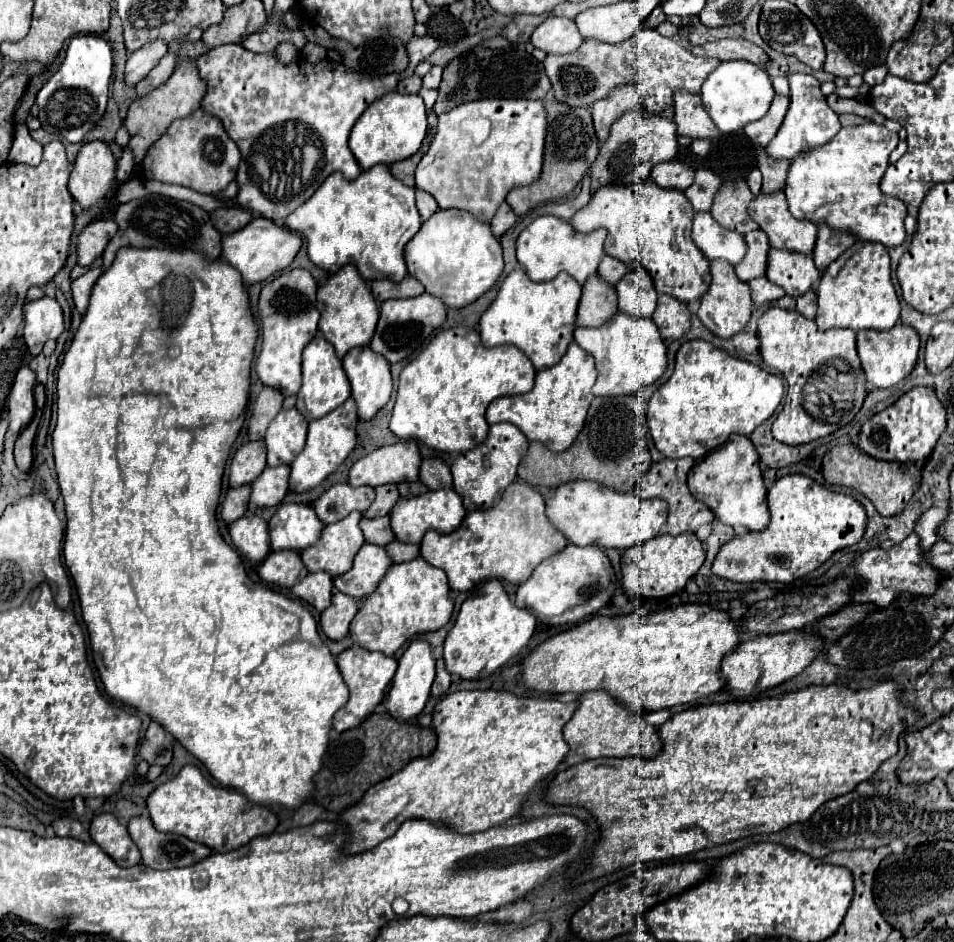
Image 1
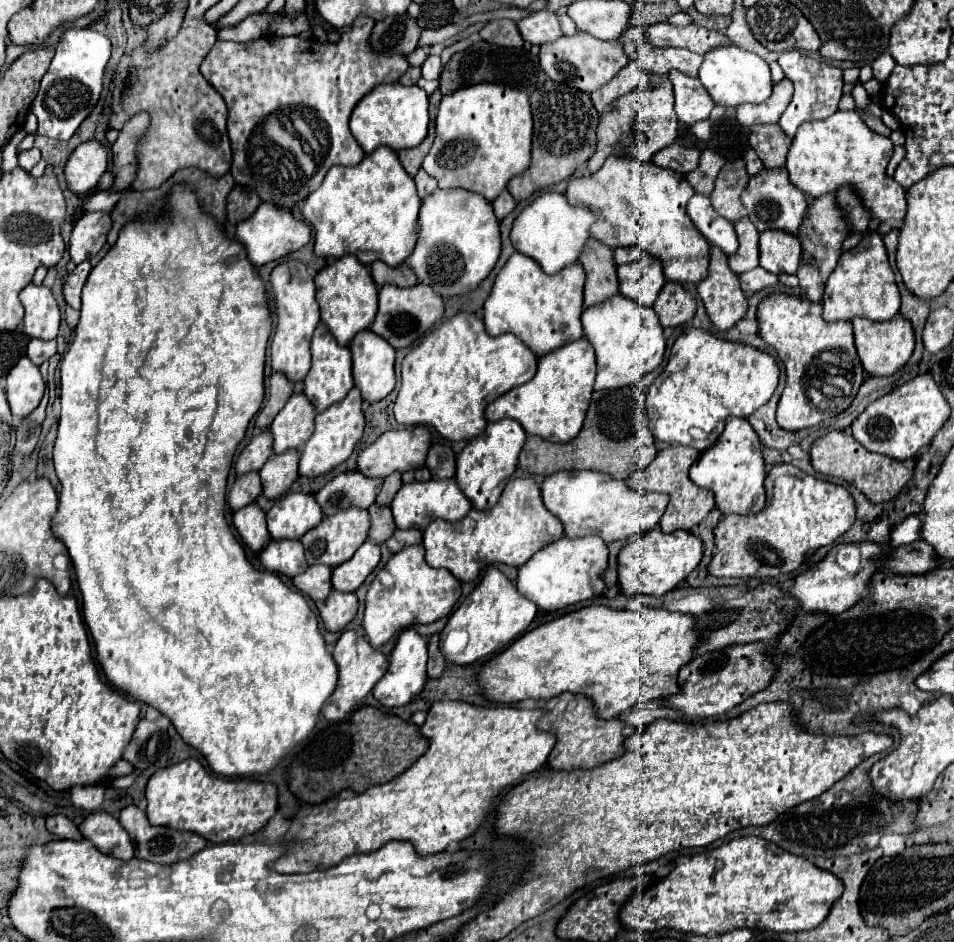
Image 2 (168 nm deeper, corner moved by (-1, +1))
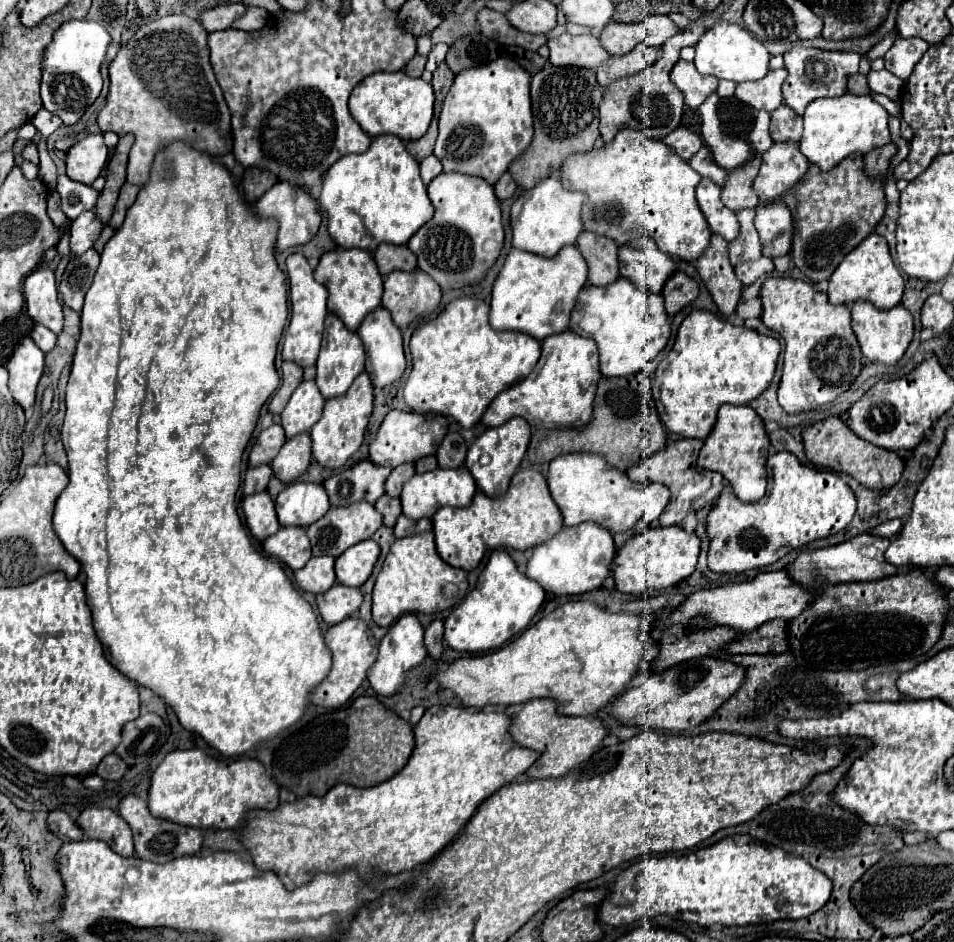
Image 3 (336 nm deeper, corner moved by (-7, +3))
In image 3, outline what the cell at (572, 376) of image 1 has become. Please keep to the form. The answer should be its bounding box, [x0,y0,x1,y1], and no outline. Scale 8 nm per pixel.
[482,330,602,430]

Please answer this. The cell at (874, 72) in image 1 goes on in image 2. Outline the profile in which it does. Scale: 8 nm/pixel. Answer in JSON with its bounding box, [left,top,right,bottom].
[872,54,896,82]

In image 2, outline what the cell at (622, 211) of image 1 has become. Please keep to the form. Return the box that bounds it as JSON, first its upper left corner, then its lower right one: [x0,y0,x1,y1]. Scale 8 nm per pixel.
[566,156,710,284]

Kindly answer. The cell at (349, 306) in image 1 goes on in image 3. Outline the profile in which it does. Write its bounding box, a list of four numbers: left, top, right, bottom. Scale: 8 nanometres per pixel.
[314,248,382,332]

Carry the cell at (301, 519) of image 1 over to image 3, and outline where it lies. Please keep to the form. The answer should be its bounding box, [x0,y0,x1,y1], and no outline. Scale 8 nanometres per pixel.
[276,482,328,528]

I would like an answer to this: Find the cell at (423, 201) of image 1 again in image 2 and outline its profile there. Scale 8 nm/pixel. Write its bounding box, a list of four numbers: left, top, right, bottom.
[414,168,438,198]

